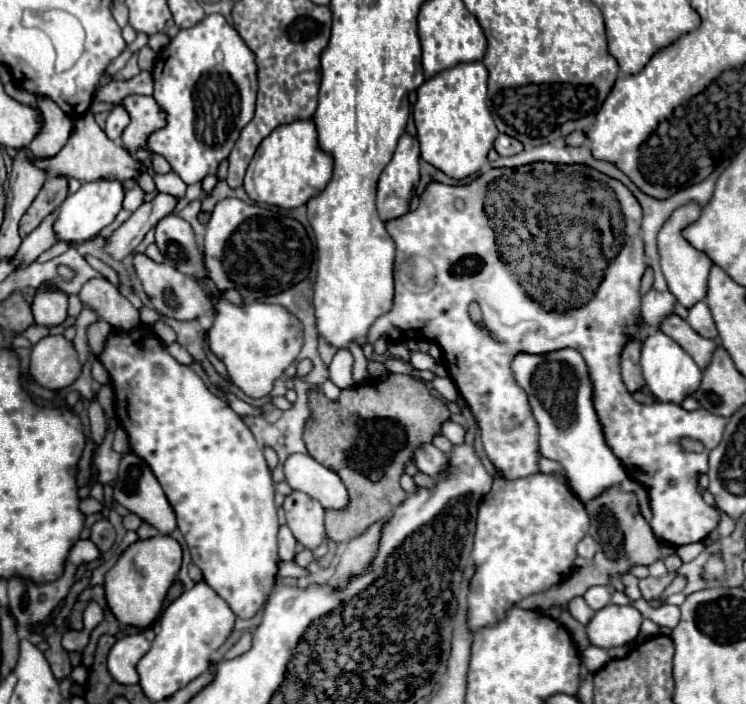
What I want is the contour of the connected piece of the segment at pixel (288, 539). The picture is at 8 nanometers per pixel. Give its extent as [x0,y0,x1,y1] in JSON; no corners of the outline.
[278,525,296,561]

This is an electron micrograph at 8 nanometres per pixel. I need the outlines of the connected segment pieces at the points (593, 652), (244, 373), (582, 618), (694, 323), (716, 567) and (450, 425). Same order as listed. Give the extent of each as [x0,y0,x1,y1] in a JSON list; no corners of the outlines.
[[582,645,610,673],[208,297,304,399],[568,597,594,625],[688,301,718,339],[702,553,726,577],[442,421,466,445]]

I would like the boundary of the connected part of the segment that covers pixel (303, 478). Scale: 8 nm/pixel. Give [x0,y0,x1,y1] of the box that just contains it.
[284,453,348,509]

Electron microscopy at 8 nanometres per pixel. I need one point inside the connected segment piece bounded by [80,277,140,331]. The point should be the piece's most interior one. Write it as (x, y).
(110, 304)

